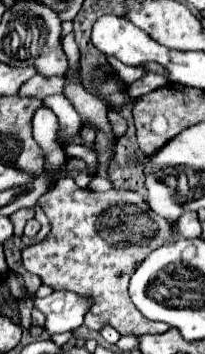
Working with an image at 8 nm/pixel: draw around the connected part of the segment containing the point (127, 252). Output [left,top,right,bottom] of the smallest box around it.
[22,177,172,333]

